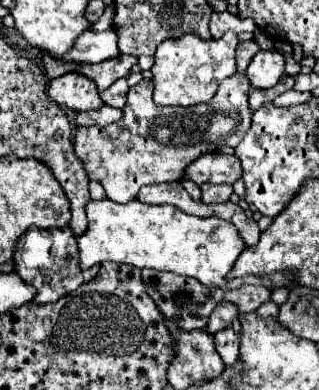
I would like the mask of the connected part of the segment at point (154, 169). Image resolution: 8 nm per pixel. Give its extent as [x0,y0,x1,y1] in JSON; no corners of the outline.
[73,73,251,203]

